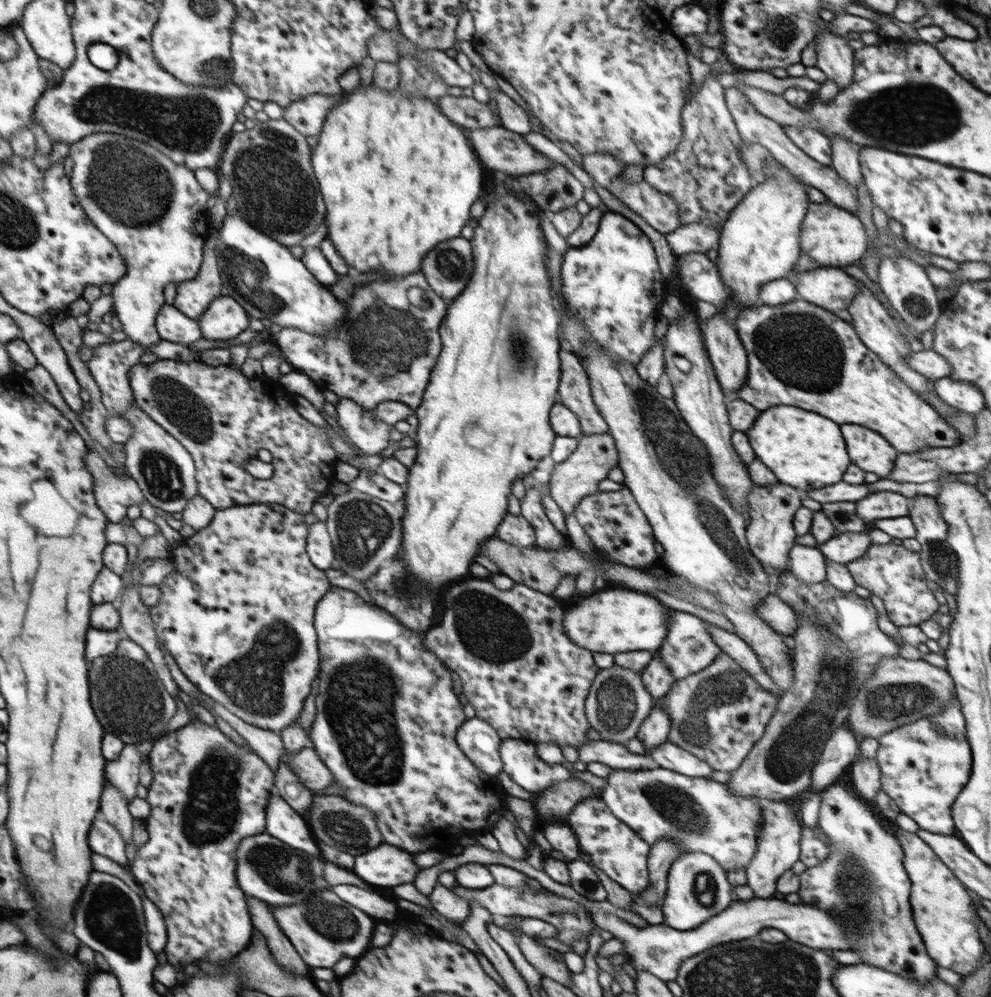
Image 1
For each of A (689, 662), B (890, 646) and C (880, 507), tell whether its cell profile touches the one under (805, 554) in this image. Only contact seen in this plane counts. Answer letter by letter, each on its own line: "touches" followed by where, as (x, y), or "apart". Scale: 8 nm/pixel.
A: apart
B: touches (801, 580)
C: apart

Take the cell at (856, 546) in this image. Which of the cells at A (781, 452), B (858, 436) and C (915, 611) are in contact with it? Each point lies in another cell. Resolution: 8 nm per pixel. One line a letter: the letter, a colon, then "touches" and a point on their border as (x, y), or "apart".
A: apart
B: apart
C: touches (860, 556)

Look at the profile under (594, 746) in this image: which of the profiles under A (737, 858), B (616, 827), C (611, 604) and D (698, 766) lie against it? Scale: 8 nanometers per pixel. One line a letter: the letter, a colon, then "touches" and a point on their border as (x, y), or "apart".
A: touches (635, 770)
B: apart
C: apart
D: touches (653, 759)

